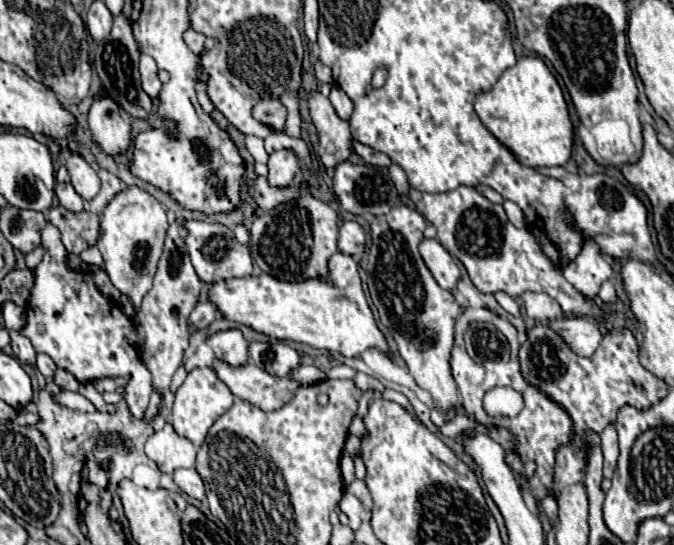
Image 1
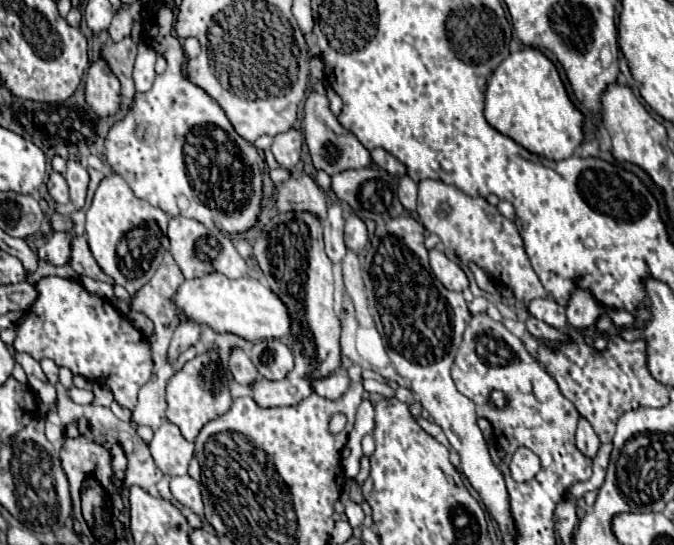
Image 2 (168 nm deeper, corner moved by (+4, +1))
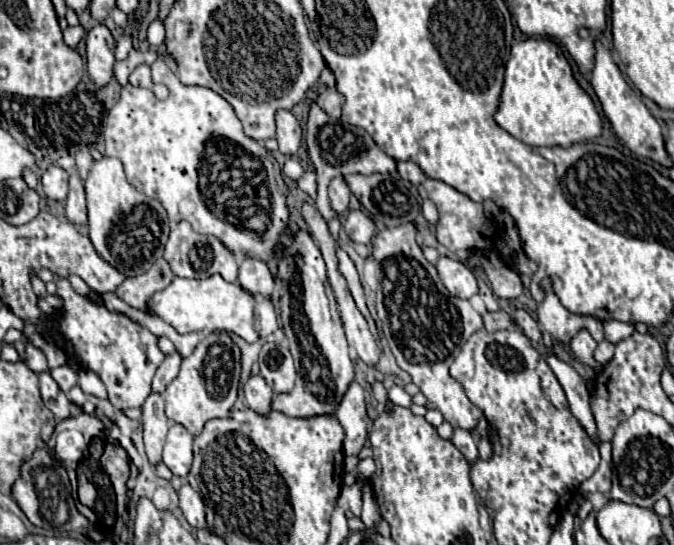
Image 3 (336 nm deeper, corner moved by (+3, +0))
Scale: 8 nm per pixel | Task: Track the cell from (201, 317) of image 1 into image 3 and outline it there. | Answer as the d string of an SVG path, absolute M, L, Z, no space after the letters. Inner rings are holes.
M174 352L170 356L166 356L166 360L160 364L160 368L156 370L156 376L152 380L152 392L162 394L166 390L166 386L176 378L178 368L180 368L180 354Z

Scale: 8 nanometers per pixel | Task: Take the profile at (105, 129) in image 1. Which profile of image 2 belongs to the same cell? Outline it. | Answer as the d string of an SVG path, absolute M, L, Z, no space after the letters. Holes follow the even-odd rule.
M101 59L93 63L87 71L85 101L93 109L93 113L101 119L115 115L121 107L119 81L117 77L113 77L113 73L109 73L109 67Z

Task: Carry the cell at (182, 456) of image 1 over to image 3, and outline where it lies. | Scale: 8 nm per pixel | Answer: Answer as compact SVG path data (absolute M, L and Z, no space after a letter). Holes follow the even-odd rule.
M174 424L168 430L162 460L172 470L174 476L186 478L188 472L190 472L190 466L192 466L192 438L194 436L182 424Z

